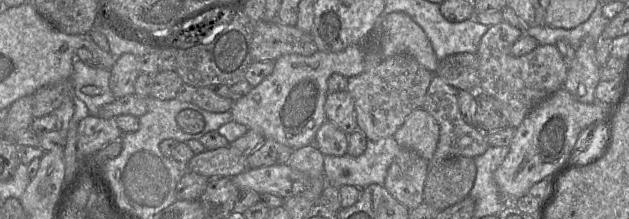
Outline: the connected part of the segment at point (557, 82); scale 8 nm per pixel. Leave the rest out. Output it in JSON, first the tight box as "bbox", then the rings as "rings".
{"bbox":[476,21,567,127],"rings":[[[505,21],[488,28],[476,52],[479,60],[479,84],[476,92],[488,94],[503,106],[509,126],[518,127],[540,103],[564,86],[567,66],[555,45],[538,45],[533,51],[514,57],[510,51],[523,30]]]}

